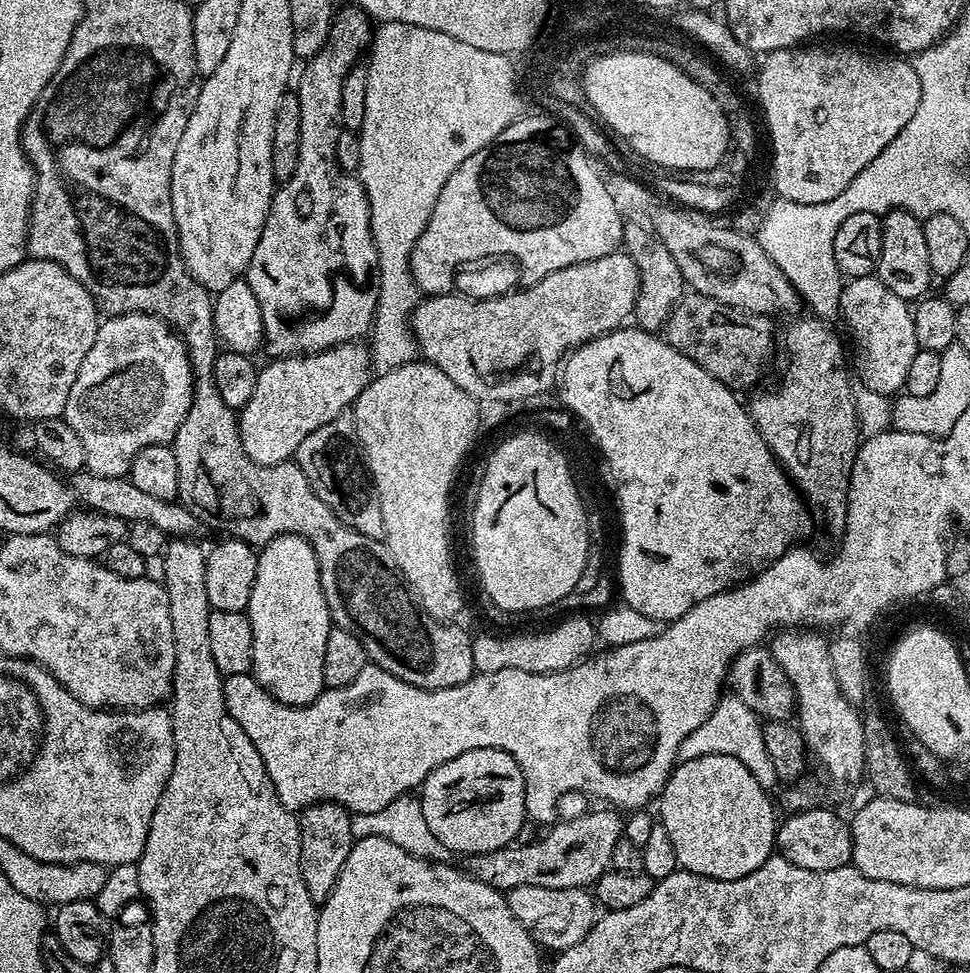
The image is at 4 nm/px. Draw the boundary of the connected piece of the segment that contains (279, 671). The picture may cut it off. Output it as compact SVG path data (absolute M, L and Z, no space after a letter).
M279 536L259 549L258 570L254 590L250 590L246 615L254 634L251 674L257 682L278 702L289 704L292 708L305 708L319 698L321 692L325 691L326 638L330 638L334 625L322 594L318 558L314 558L314 550L302 537Z

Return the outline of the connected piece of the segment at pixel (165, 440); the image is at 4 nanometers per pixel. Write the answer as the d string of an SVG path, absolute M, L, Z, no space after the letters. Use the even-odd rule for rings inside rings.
M131 312L125 316L109 316L101 323L94 346L82 358L82 370L78 370L74 386L70 386L70 398L66 398L62 418L82 442L84 468L102 478L118 478L127 476L138 450L155 444L171 445L191 401L192 367L180 333L172 331L165 320L156 316Z

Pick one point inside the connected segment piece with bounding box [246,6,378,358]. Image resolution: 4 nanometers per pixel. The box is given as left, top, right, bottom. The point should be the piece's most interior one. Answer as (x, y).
(314, 270)

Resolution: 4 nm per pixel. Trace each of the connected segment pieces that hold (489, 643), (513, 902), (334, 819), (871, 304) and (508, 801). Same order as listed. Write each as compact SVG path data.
M572 614L561 624L548 628L545 632L516 632L513 636L476 636L472 641L472 653L474 654L474 666L477 673L497 672L498 670L522 670L523 672L534 672L543 674L546 672L561 672L574 664L579 664L593 651L592 643L597 643L598 633L593 621L587 620L587 615Z
M518 886L509 888L506 899L510 910L541 949L553 948L553 953L564 952L582 942L596 925L598 905L588 888L550 890L546 886Z
M329 800L312 804L299 813L302 882L306 882L306 894L310 894L317 906L323 906L328 901L338 882L338 874L342 874L342 866L346 866L346 858L350 858L354 843L352 817L353 813L343 804L335 804Z
M875 274L853 276L845 283L840 295L840 316L849 334L856 339L856 348L860 351L856 360L854 356L855 375L866 387L886 397L891 397L892 392L899 393L910 371L910 361L918 350L909 301L898 298L894 290L886 290Z
M497 748L466 750L466 754L458 754L458 758L442 762L442 766L434 769L420 785L418 799L422 814L426 817L426 826L430 826L430 834L434 834L434 838L438 838L438 842L442 842L442 846L446 846L453 854L464 852L473 856L479 852L509 847L519 837L528 814L526 802L529 798L522 770L508 752Z

